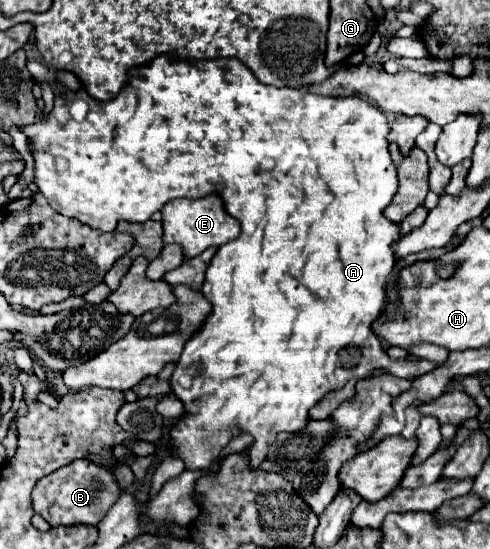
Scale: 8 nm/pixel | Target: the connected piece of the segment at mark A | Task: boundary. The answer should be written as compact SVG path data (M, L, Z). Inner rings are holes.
M168 55L156 57L152 63L130 71L128 83L124 89L112 99L112 101L98 101L88 97L88 117L78 123L70 117L68 109L70 105L66 101L80 99L80 91L66 91L62 95L56 95L54 109L38 123L32 123L28 127L22 127L20 131L28 137L32 145L34 155L34 183L40 189L40 193L46 197L48 205L66 215L76 217L82 223L90 225L98 231L114 231L118 221L144 221L144 219L132 219L132 217L146 217L150 219L152 213L160 211L164 203L172 199L196 199L210 193L216 193L224 199L226 211L242 223L242 233L236 241L228 241L224 247L218 249L214 255L208 271L206 281L202 287L204 297L212 303L212 313L208 315L206 323L200 327L198 333L192 335L192 339L186 343L184 353L176 365L174 377L172 377L172 389L176 397L184 403L186 415L170 427L172 437L172 455L180 457L188 469L206 469L212 465L212 461L220 459L220 449L234 437L242 433L250 433L254 437L254 445L250 447L252 467L258 467L266 459L266 451L270 443L276 439L280 431L302 431L308 421L308 411L314 407L326 393L340 389L344 385L344 379L352 377L368 377L374 369L384 369L396 377L414 379L418 375L424 375L434 369L434 363L426 359L410 361L410 359L398 359L392 361L386 351L382 351L380 341L376 333L372 331L372 323L382 311L384 305L384 283L388 273L392 271L396 257L392 251L392 243L400 239L398 225L384 217L384 209L392 201L392 197L398 191L398 171L396 165L390 159L388 153L388 119L386 115L368 103L368 99L340 99L340 97L324 97L314 95L304 89L278 89L260 83L252 71L240 63L238 59L208 59L208 61L184 61L184 59L172 59ZM262 157L272 157L276 161L276 167L272 171L262 171L260 161Z

